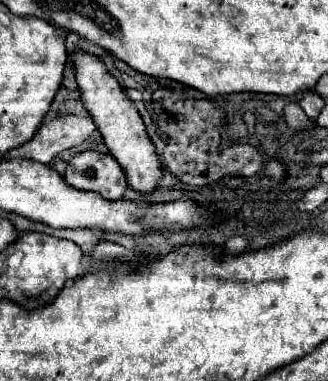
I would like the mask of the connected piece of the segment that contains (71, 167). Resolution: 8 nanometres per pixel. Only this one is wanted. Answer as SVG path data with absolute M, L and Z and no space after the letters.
M98 151L76 153L66 163L64 181L80 191L100 193L104 199L120 199L128 185L118 161Z

